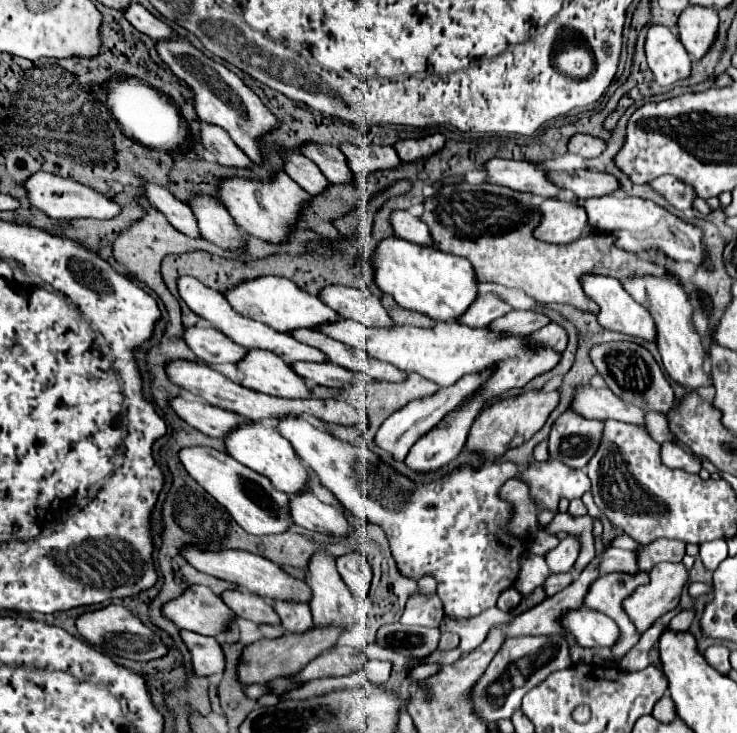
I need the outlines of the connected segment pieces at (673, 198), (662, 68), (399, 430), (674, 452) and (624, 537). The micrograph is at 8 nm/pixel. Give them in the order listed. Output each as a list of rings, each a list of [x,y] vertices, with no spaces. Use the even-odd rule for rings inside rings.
[[[659,176],[659,178],[651,180],[649,186],[655,192],[659,192],[677,210],[691,208],[691,202],[695,198],[693,190],[689,190],[689,186],[681,186],[681,182],[677,182],[677,178],[673,178],[673,176]]]
[[[649,26],[645,54],[657,84],[671,86],[689,76],[691,58],[667,26]]]
[[[489,372],[471,374],[471,376],[465,376],[465,378],[457,380],[453,386],[447,386],[447,388],[437,390],[433,396],[411,400],[413,404],[405,404],[403,408],[391,412],[391,414],[383,420],[383,424],[381,424],[379,430],[375,432],[375,440],[373,440],[373,442],[375,442],[381,450],[389,450],[389,452],[391,452],[391,458],[393,458],[395,462],[403,462],[403,460],[405,460],[405,454],[407,454],[409,448],[421,438],[421,434],[425,434],[427,430],[431,430],[447,412],[451,412],[457,404],[461,404],[461,400],[463,400],[465,396],[469,396],[475,388],[479,388],[487,378],[489,378]]]
[[[663,442],[659,454],[661,454],[661,462],[667,468],[681,468],[681,470],[693,472],[693,474],[699,474],[699,470],[701,470],[701,462],[697,458],[691,458],[689,454],[685,454],[679,446],[673,446],[671,442]]]
[[[617,532],[615,538],[609,542],[611,546],[617,546],[617,548],[625,548],[625,550],[635,550],[639,544],[625,532]]]

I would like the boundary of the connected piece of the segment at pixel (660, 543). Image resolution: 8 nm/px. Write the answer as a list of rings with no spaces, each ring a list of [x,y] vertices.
[[[655,540],[637,550],[639,570],[651,570],[659,562],[681,562],[685,556],[685,544],[677,540]]]

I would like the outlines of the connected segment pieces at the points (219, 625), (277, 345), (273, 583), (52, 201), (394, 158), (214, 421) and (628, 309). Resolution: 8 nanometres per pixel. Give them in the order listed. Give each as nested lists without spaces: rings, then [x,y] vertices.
[[[197,584],[189,590],[183,590],[177,598],[165,602],[161,614],[177,628],[205,636],[223,632],[227,622],[233,618],[233,612],[219,596],[215,596],[207,586]]]
[[[181,276],[177,280],[177,288],[179,288],[179,294],[181,298],[185,300],[185,304],[199,316],[203,318],[207,324],[211,324],[213,328],[217,328],[219,332],[223,332],[227,338],[233,338],[235,344],[239,346],[245,346],[245,348],[261,348],[261,350],[269,350],[269,352],[275,352],[277,356],[281,356],[287,364],[293,364],[297,360],[307,360],[307,362],[321,362],[321,360],[327,360],[323,352],[319,352],[317,348],[311,348],[307,344],[301,344],[297,342],[295,338],[291,338],[289,334],[281,334],[269,326],[265,326],[263,322],[257,322],[257,320],[249,320],[241,314],[237,314],[229,302],[225,302],[223,294],[219,294],[217,290],[213,288],[207,288],[203,286],[201,282],[197,282],[193,276]]]
[[[185,546],[181,550],[181,556],[199,572],[209,574],[209,576],[217,576],[221,580],[227,580],[231,584],[237,584],[239,588],[245,588],[247,592],[251,590],[253,594],[259,594],[263,598],[269,596],[269,600],[273,598],[285,598],[285,600],[301,600],[301,602],[309,602],[309,586],[303,580],[297,580],[293,576],[289,576],[287,572],[283,572],[277,564],[273,564],[271,560],[245,552],[245,550],[221,550],[221,552],[203,552],[199,548],[193,546]]]
[[[35,172],[29,176],[23,184],[23,190],[27,194],[27,200],[33,208],[45,212],[47,216],[55,220],[73,220],[73,218],[113,218],[119,214],[119,204],[105,198],[103,194],[95,192],[93,188],[81,186],[79,182],[59,178],[49,172]]]
[[[343,142],[343,144],[339,144],[339,150],[347,156],[349,168],[357,174],[363,174],[363,176],[367,176],[375,170],[387,170],[387,168],[401,164],[393,146],[373,144],[369,148],[359,148],[351,142]]]
[[[175,396],[169,400],[169,406],[189,426],[193,426],[195,430],[199,430],[207,436],[213,436],[213,438],[223,438],[229,430],[233,430],[237,424],[243,422],[243,418],[233,412],[211,406],[207,402],[193,400],[189,396]]]
[[[585,272],[581,276],[581,286],[583,286],[585,294],[593,302],[597,302],[597,306],[599,306],[597,320],[603,328],[615,330],[615,332],[621,332],[621,334],[627,334],[627,336],[639,336],[639,338],[645,338],[645,340],[655,340],[655,326],[653,326],[651,314],[623,290],[623,286],[617,278]]]

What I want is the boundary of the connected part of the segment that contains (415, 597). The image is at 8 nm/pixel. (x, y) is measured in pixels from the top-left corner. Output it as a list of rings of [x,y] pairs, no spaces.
[[[415,590],[405,604],[405,612],[401,616],[401,622],[437,628],[441,618],[443,618],[441,598],[437,594],[423,594],[423,592]]]

